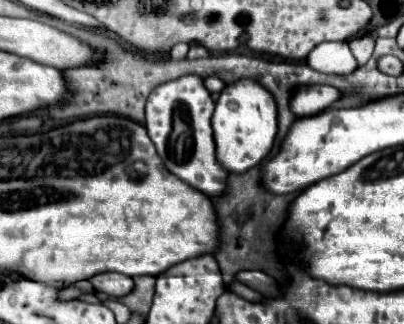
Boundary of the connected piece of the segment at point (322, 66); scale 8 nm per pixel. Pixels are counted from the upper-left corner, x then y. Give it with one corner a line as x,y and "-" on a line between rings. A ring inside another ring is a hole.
321,43
307,55
305,63
315,71
331,75
349,75
359,67
347,43

